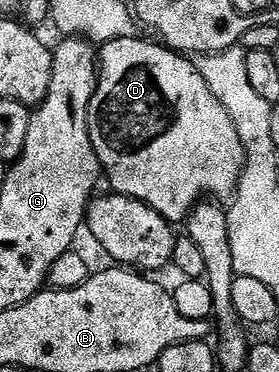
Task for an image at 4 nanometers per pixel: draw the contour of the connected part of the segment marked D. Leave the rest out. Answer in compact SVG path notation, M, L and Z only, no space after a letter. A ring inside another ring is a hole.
M140 37L109 41L101 47L97 55L99 83L89 105L89 137L114 194L141 201L161 213L168 223L179 225L208 197L234 196L243 176L245 156L229 113L213 97L194 62L162 42L154 42Z

